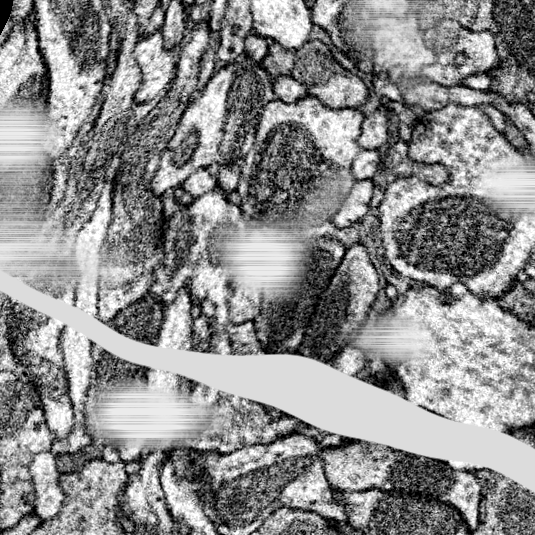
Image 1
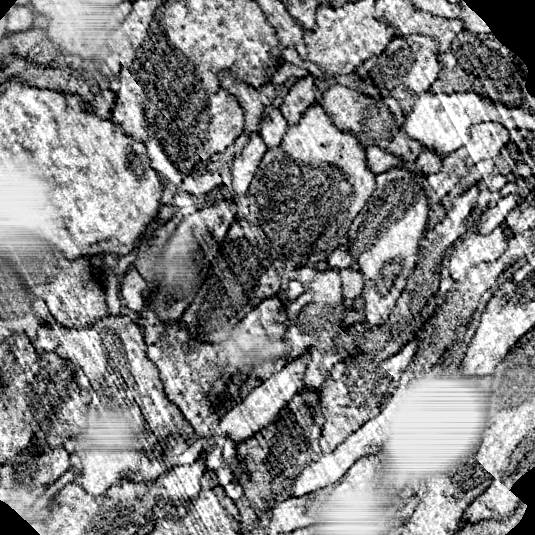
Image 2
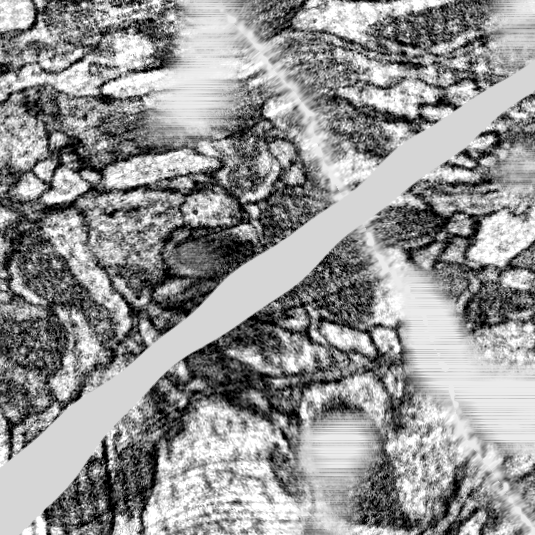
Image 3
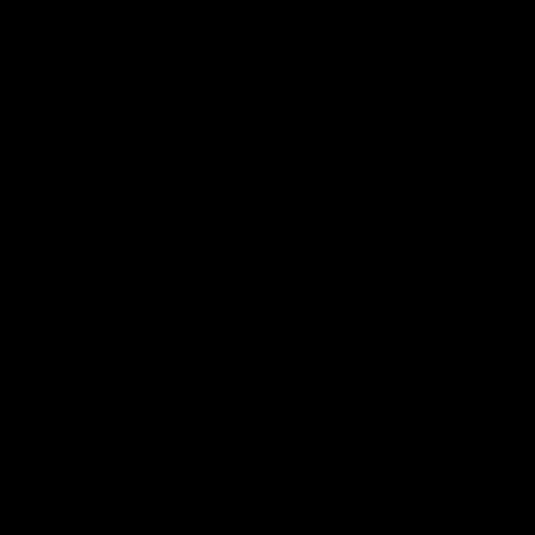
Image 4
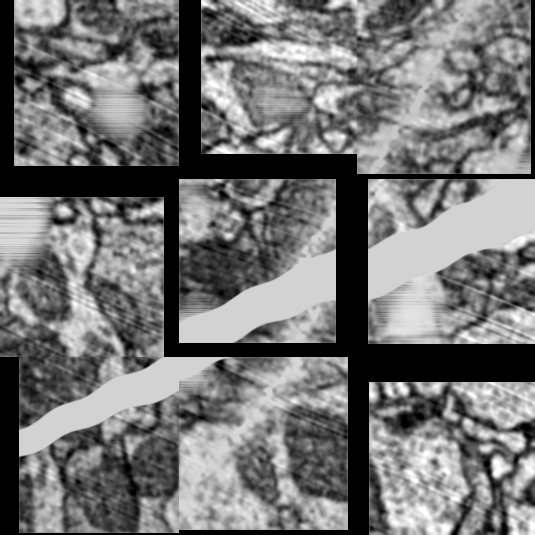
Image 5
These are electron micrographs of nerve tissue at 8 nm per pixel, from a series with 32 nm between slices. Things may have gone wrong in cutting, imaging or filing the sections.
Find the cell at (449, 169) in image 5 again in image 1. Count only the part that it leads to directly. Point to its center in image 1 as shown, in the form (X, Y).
(255, 45)

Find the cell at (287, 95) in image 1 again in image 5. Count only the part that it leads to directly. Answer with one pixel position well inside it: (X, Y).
(427, 199)

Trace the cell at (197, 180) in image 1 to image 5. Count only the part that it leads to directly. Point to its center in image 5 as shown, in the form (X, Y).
(338, 140)

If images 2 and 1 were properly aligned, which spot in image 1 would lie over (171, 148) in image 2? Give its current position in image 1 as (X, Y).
(440, 262)

